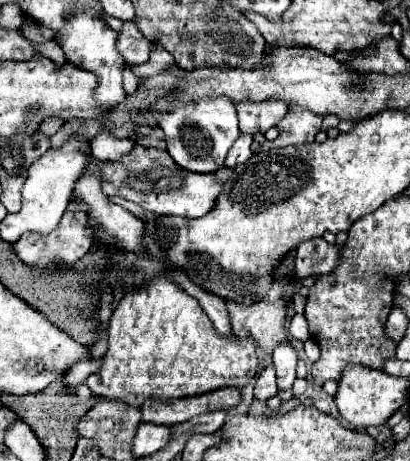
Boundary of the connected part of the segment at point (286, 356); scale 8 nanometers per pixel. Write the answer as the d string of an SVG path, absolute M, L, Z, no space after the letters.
M282 343L274 349L274 369L276 369L276 379L278 379L278 389L290 389L294 379L296 379L296 351L290 343Z

